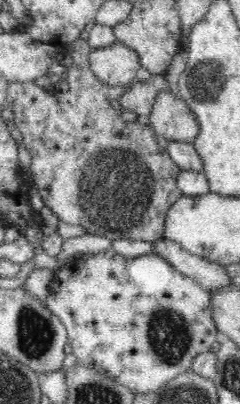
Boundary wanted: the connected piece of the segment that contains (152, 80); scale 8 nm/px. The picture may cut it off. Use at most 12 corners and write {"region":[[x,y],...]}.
{"region":[[164,73],[134,81],[119,97],[125,110],[150,115],[155,97],[169,90]]}

